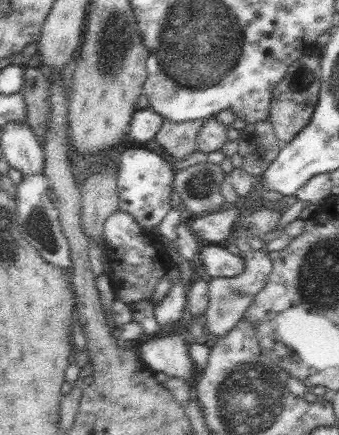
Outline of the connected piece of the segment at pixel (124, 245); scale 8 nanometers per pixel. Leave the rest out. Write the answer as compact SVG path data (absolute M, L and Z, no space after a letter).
M119 209L105 221L104 239L116 297L128 306L151 298L157 284L171 266L167 248L162 243L162 235L145 230L130 213Z

